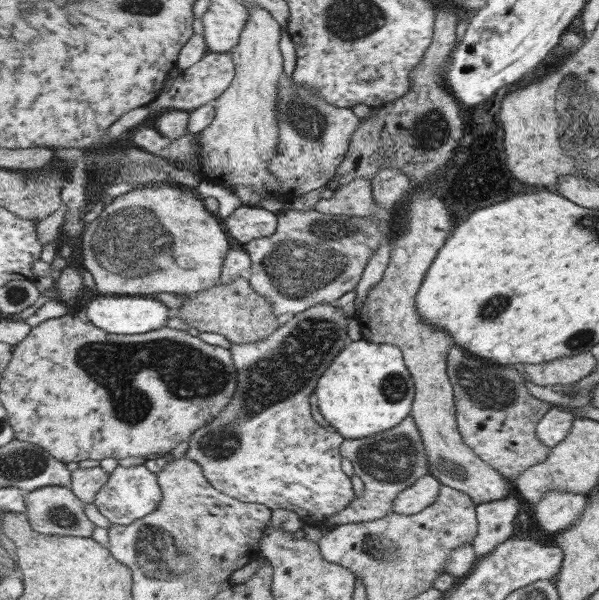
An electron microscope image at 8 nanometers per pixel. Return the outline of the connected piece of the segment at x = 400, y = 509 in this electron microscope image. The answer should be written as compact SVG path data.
M428 474L402 491L394 500L391 511L402 515L420 513L437 499L439 492L440 482Z

